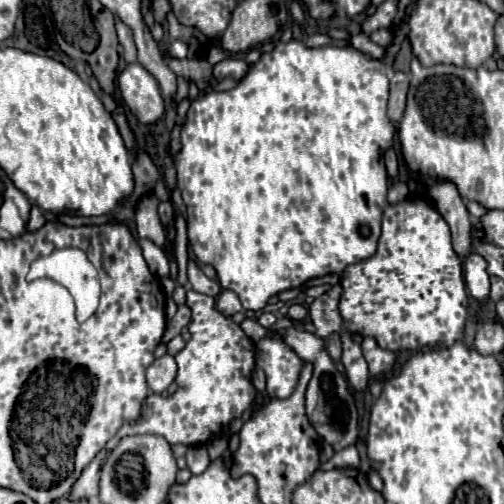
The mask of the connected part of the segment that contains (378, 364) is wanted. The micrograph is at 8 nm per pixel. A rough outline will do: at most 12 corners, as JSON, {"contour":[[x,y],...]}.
{"contour":[[374,338],[362,340],[372,376],[388,372],[394,352],[378,348]]}

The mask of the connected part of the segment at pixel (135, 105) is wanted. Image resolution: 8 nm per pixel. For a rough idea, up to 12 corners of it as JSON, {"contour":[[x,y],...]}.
{"contour":[[138,62],[118,72],[118,90],[144,124],[164,114],[156,78]]}

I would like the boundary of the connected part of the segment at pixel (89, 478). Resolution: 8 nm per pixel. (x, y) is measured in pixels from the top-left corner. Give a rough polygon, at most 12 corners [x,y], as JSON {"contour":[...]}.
{"contour":[[104,448],[82,472],[70,498],[94,498],[98,494]]}

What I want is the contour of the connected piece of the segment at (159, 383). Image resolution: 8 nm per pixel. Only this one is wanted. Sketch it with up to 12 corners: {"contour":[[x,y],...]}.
{"contour":[[170,354],[154,360],[146,370],[152,392],[164,392],[176,378]]}

